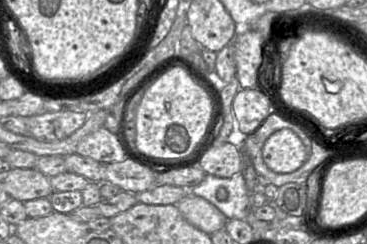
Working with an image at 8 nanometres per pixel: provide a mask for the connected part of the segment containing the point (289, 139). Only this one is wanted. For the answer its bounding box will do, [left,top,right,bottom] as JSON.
[262,129,308,174]

